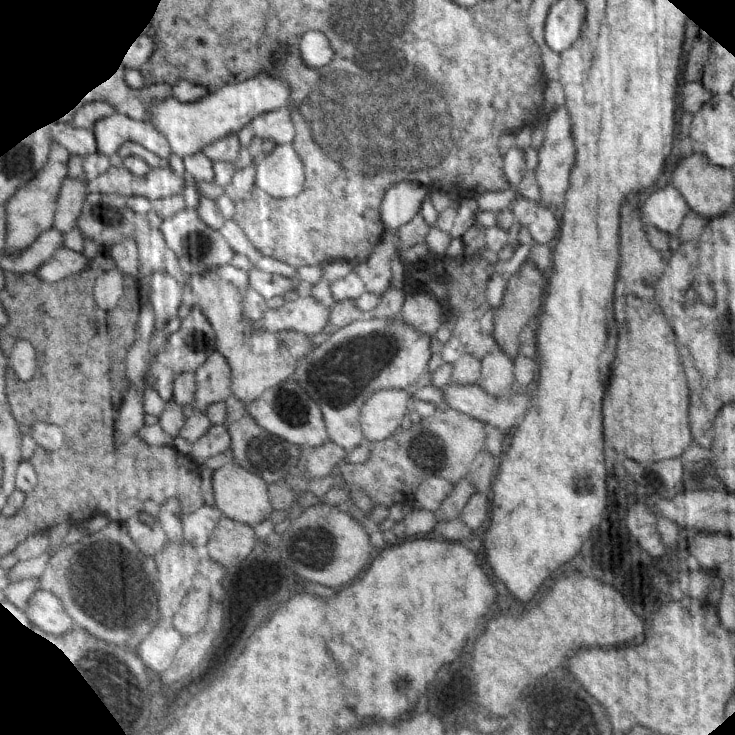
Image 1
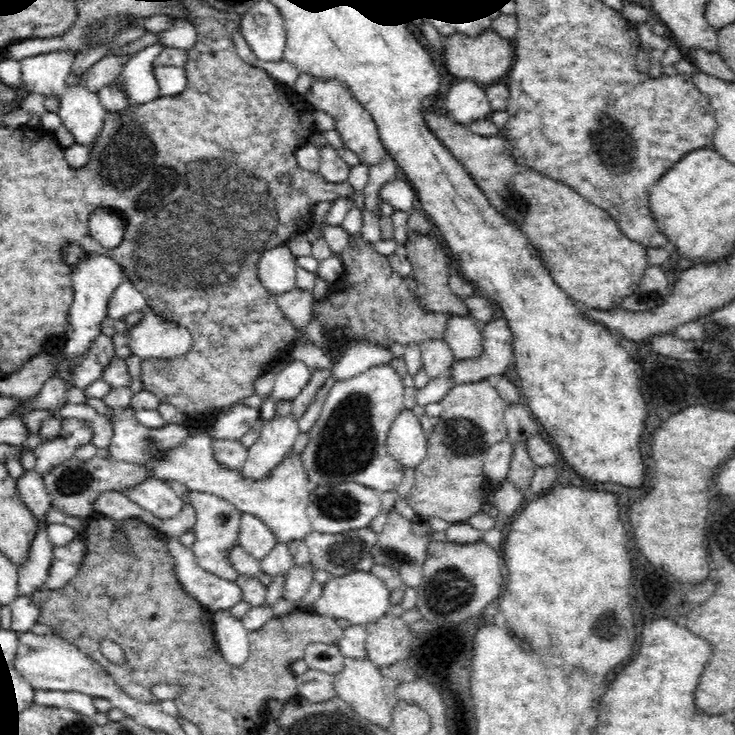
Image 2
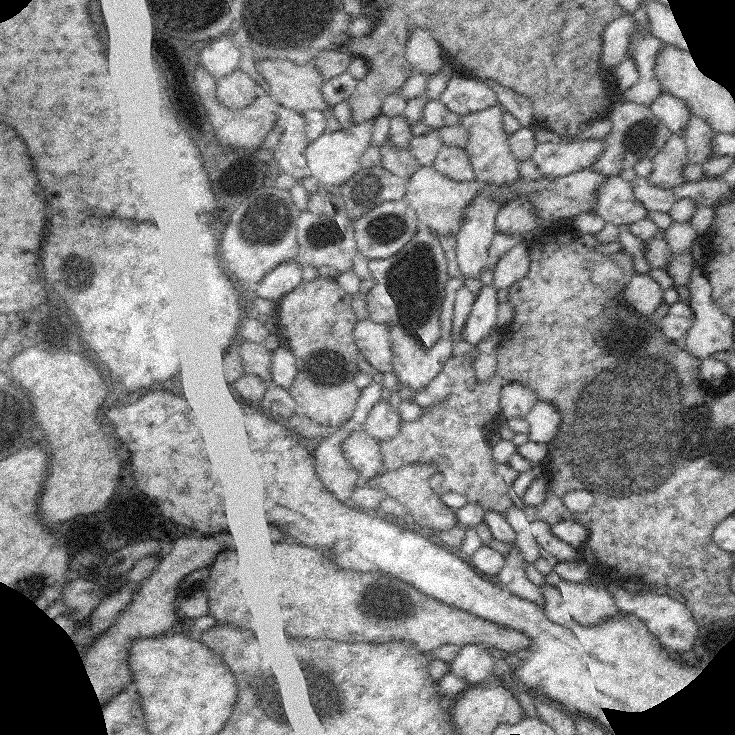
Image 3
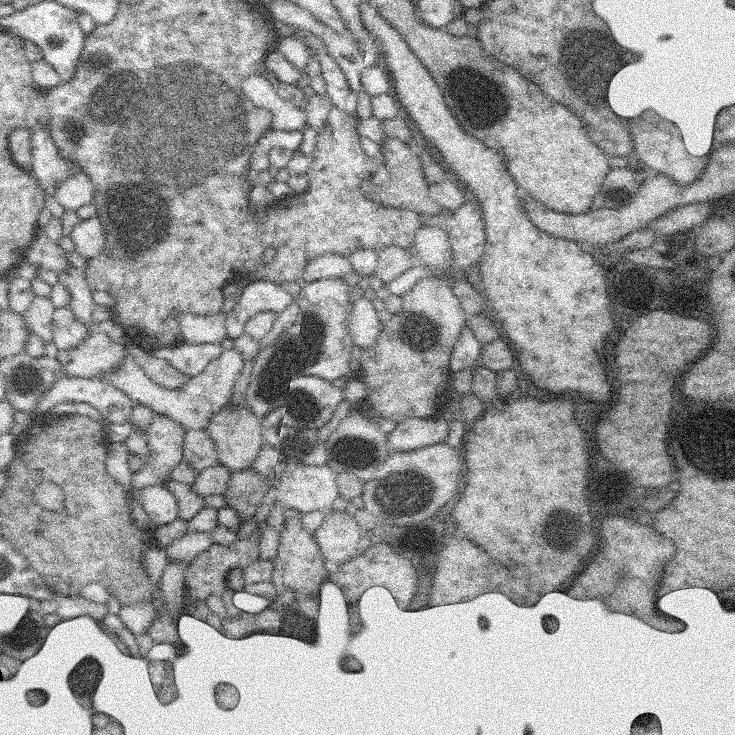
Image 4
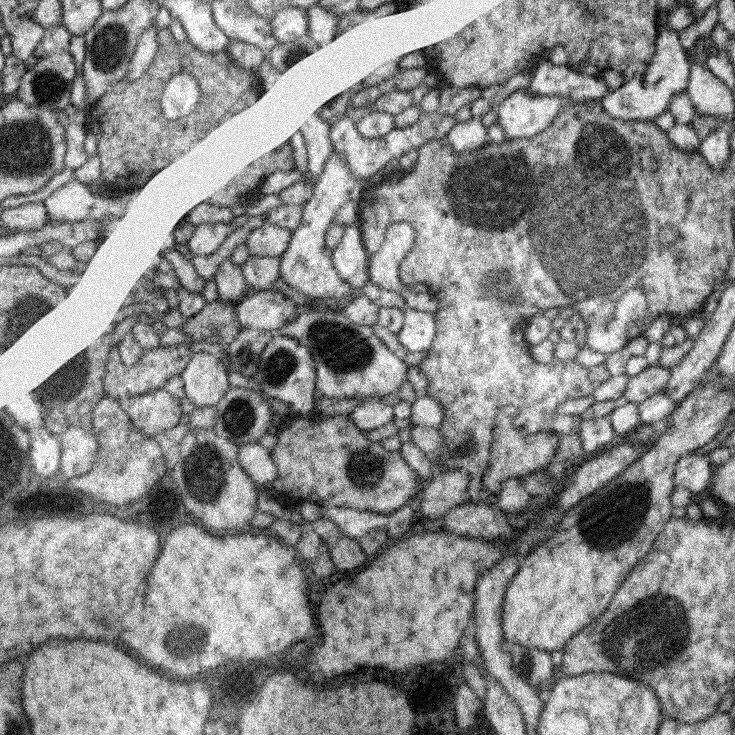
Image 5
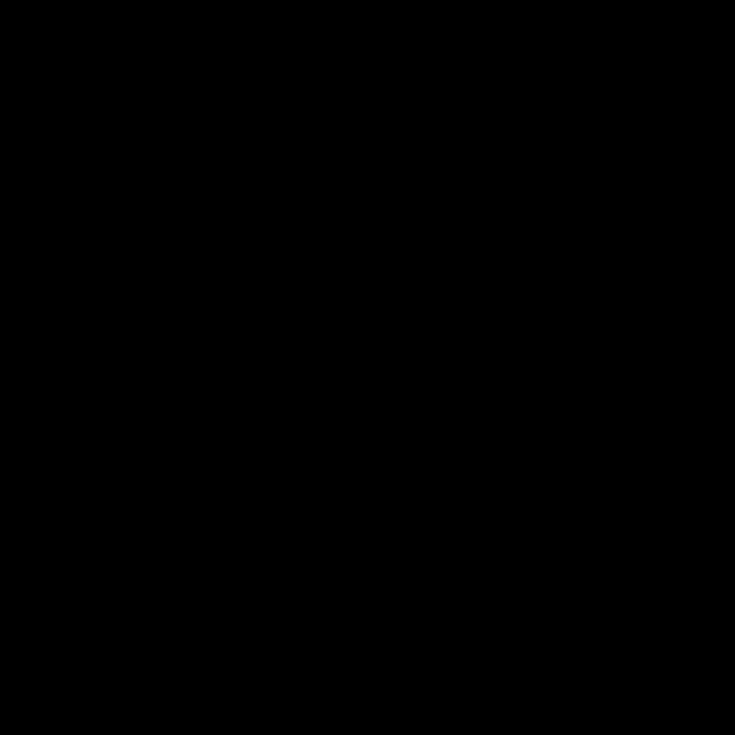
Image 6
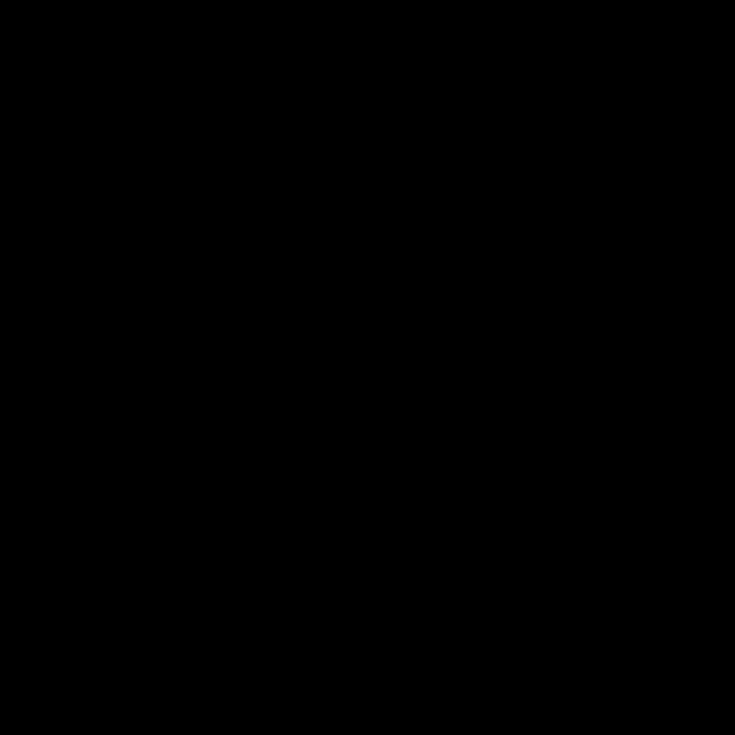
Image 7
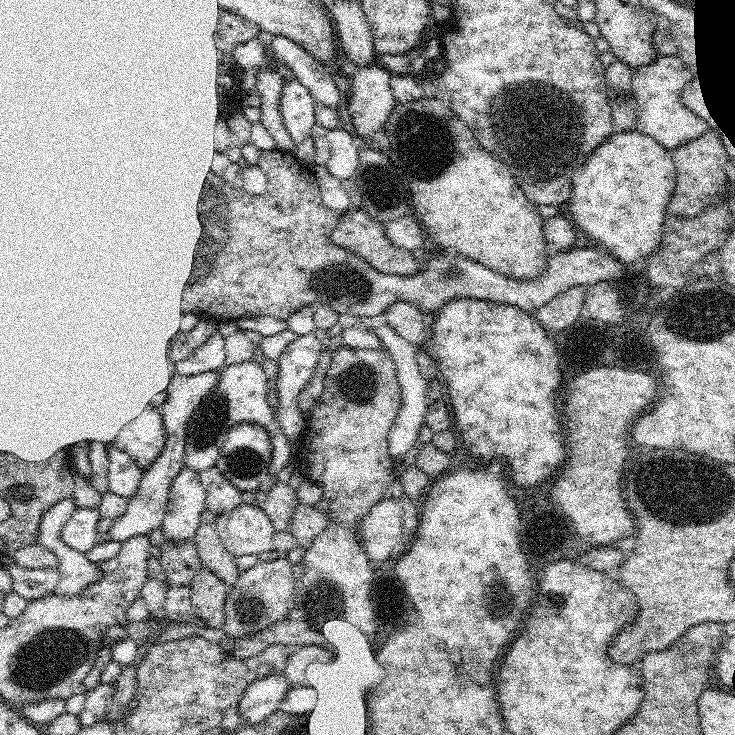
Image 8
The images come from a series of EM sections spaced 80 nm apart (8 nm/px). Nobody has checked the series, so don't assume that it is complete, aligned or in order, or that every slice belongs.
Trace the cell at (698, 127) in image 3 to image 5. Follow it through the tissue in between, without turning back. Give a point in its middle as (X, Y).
(343, 0)

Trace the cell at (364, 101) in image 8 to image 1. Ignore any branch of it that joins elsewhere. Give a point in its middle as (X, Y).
(665, 211)

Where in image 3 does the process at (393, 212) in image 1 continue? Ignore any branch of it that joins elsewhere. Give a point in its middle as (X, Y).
(544, 419)

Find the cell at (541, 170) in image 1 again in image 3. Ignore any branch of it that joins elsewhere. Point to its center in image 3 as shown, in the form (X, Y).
(588, 602)

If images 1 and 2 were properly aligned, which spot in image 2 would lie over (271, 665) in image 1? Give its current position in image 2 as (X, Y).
(501, 698)

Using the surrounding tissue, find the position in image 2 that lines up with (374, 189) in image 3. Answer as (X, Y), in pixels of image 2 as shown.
(334, 551)

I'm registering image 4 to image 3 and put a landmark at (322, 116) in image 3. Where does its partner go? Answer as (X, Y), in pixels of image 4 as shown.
(300, 528)

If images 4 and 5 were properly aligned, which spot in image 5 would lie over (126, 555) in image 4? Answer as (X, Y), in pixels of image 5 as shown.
(127, 178)

